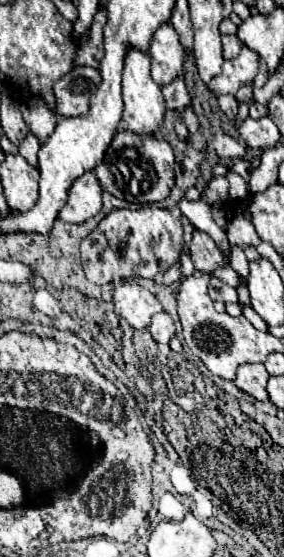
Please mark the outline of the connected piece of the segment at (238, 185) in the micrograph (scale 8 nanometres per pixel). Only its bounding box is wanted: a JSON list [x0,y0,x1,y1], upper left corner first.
[227,171,249,199]

